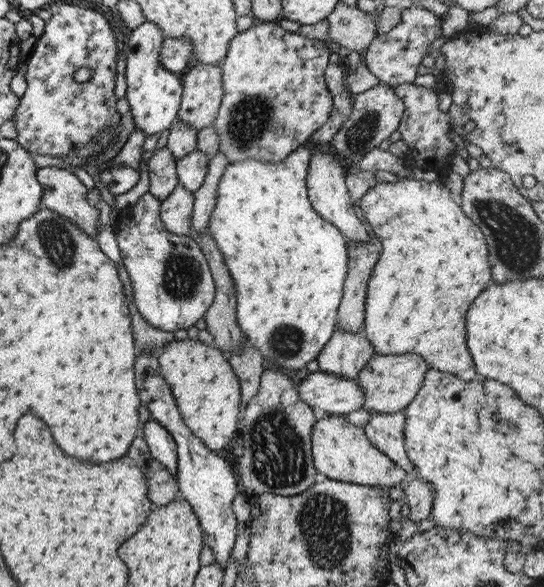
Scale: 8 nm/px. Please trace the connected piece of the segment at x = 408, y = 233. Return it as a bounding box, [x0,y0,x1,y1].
[358,177,491,382]

